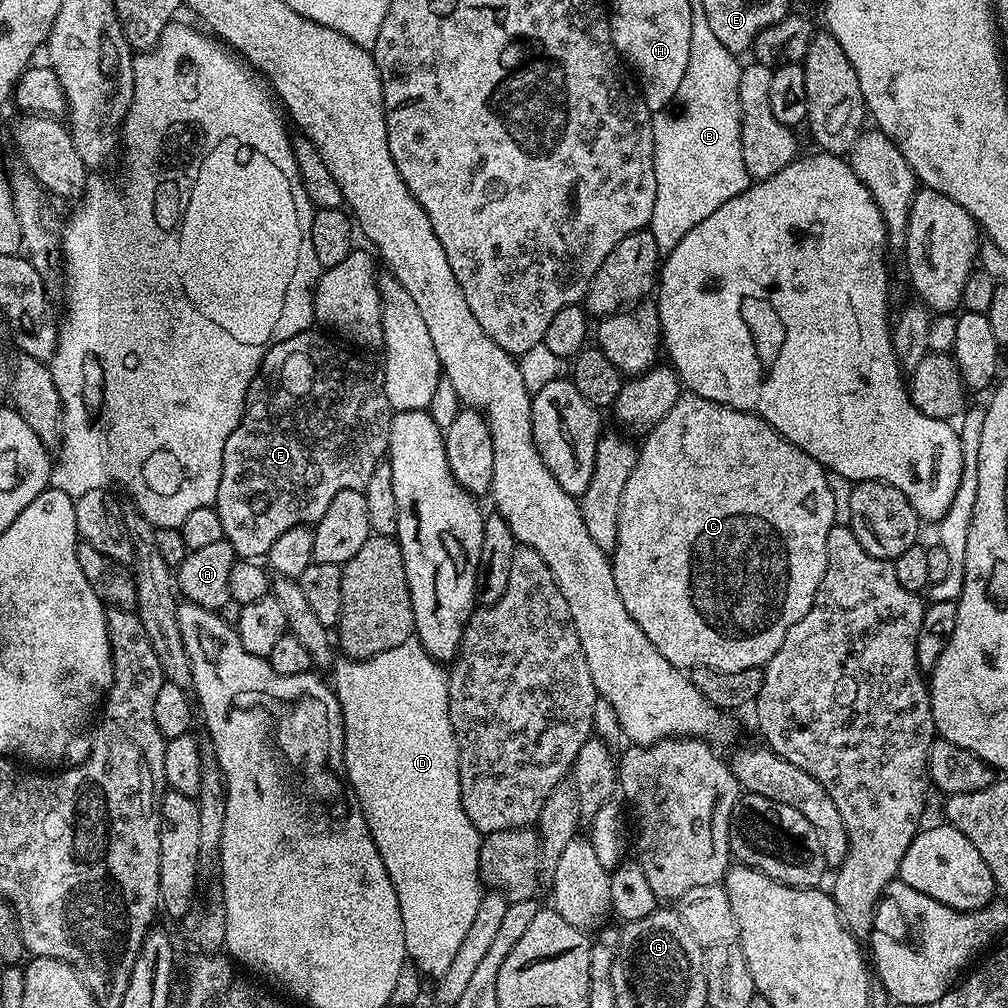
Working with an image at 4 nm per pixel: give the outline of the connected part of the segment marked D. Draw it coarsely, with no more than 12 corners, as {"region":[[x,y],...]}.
{"region":[[341,659],[344,770],[425,977],[485,893],[448,672]]}

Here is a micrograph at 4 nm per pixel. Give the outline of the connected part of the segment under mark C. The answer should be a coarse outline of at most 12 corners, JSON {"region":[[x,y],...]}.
{"region":[[685,391],[610,556],[681,670],[763,669],[812,608],[829,473]]}

